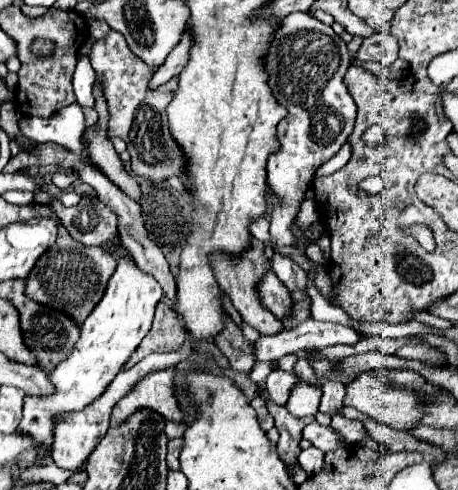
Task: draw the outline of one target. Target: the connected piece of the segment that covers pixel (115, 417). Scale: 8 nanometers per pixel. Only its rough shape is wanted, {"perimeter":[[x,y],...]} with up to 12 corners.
{"perimeter":[[176,368],[140,380],[110,416],[110,426],[148,406],[180,422],[186,412],[176,398]]}

